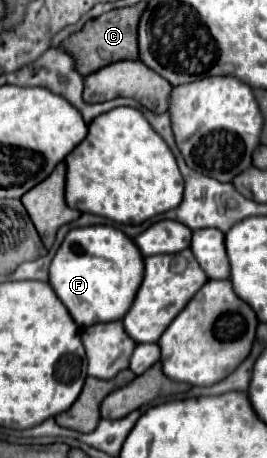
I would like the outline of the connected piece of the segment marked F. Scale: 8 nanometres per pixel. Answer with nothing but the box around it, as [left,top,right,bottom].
[50,224,144,326]

